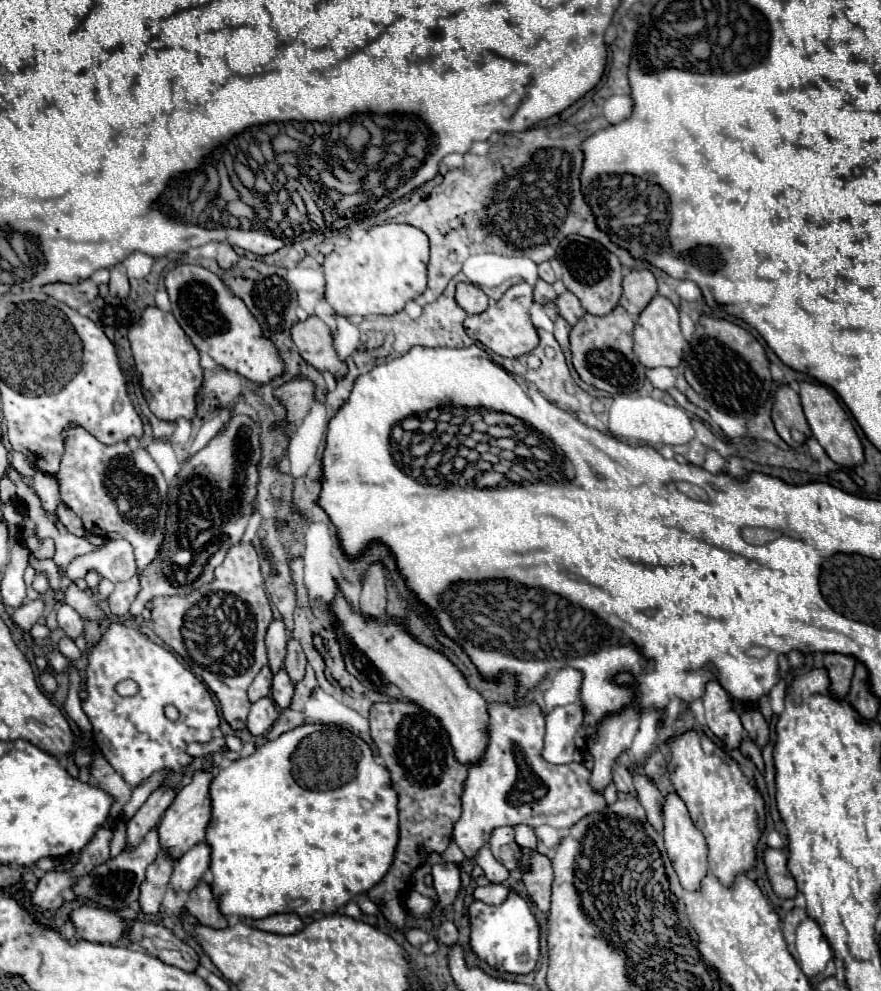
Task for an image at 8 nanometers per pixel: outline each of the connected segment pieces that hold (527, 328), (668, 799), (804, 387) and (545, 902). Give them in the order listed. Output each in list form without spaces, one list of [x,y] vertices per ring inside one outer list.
[[[527,282],[515,284],[511,286],[497,304],[491,304],[485,312],[481,314],[471,314],[465,320],[465,332],[471,340],[481,342],[483,346],[487,346],[489,350],[493,350],[499,356],[505,358],[519,358],[523,354],[529,354],[537,344],[539,344],[539,336],[535,326],[529,320],[529,306],[533,302],[533,286],[529,286]]]
[[[669,792],[665,796],[665,808],[663,808],[663,818],[665,818],[665,828],[663,828],[663,838],[665,838],[665,848],[667,854],[673,862],[673,868],[687,890],[697,890],[701,884],[701,878],[707,874],[707,844],[701,832],[695,828],[695,824],[689,818],[689,810],[685,802],[677,796],[677,792]]]
[[[805,380],[799,382],[799,394],[801,394],[801,404],[803,404],[803,412],[807,416],[807,422],[811,422],[813,436],[819,440],[819,444],[823,446],[827,456],[833,462],[837,462],[839,466],[861,464],[863,462],[861,440],[859,440],[859,436],[851,424],[851,418],[847,416],[847,412],[843,410],[843,406],[835,398],[835,394],[819,382],[805,382]]]
[[[521,848],[521,860],[517,866],[521,870],[521,880],[527,888],[529,898],[535,902],[535,906],[541,912],[547,914],[551,904],[551,884],[553,884],[551,858],[537,850]]]

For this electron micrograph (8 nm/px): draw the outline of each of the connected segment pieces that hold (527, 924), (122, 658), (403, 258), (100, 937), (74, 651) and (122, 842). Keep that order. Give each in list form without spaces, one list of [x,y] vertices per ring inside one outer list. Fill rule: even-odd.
[[[515,890],[509,892],[503,904],[491,906],[481,900],[469,904],[471,918],[471,950],[477,958],[487,962],[491,968],[509,974],[529,974],[535,970],[541,956],[539,924],[529,908],[529,902]]]
[[[113,622],[89,650],[85,678],[87,698],[83,700],[83,710],[93,724],[95,744],[129,786],[143,784],[155,772],[181,772],[193,762],[187,746],[191,742],[211,742],[213,730],[219,726],[219,712],[207,686],[179,664],[175,654],[155,644],[139,628]],[[127,678],[139,684],[139,692],[125,698],[115,692],[115,684]],[[169,704],[179,710],[175,722],[165,716],[165,706]]]
[[[387,222],[365,232],[359,240],[349,240],[325,256],[327,278],[325,300],[341,316],[397,314],[409,300],[419,298],[427,288],[429,236],[411,224]]]
[[[89,906],[77,908],[77,910],[73,910],[71,920],[73,920],[79,936],[89,942],[115,944],[117,940],[121,940],[127,934],[125,920],[105,908],[89,908]]]
[[[62,638],[58,643],[58,649],[71,663],[77,660],[82,654],[74,640],[70,638]]]
[[[121,821],[114,830],[113,839],[110,843],[110,858],[115,858],[127,845],[126,841],[127,821]]]

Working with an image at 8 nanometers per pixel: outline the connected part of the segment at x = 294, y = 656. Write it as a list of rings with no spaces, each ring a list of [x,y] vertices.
[[[295,638],[287,640],[287,656],[285,656],[285,668],[291,676],[293,682],[299,682],[305,674],[305,666],[307,666],[307,658],[305,652],[301,648],[301,644]]]

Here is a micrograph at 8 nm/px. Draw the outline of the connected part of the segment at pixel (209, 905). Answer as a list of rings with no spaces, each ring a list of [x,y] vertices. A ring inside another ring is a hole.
[[[199,882],[197,888],[189,892],[189,898],[185,902],[185,910],[189,910],[197,920],[211,928],[227,928],[227,918],[219,910],[219,902],[215,900],[211,886],[207,882]]]

